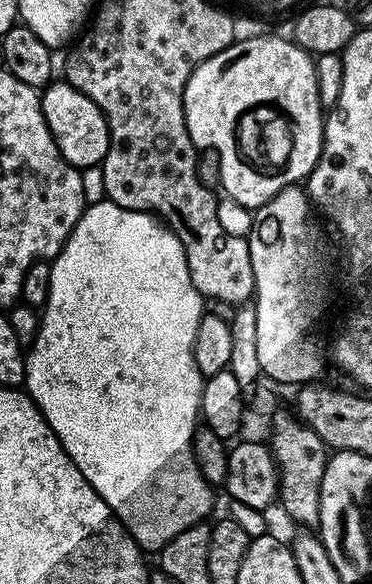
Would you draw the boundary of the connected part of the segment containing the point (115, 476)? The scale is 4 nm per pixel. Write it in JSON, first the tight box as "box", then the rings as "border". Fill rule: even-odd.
{"box":[25,200,213,552],"border":[[[106,200],[93,202],[84,209],[61,252],[51,262],[49,296],[41,308],[37,336],[25,354],[26,393],[31,395],[49,428],[53,428],[57,440],[65,448],[73,464],[77,464],[81,476],[89,480],[91,487],[131,532],[132,538],[147,552],[157,552],[166,542],[173,540],[173,536],[185,532],[185,528],[204,521],[211,510],[213,488],[197,468],[191,447],[196,425],[201,418],[199,405],[205,381],[193,356],[197,324],[205,313],[203,300],[203,295],[197,292],[189,276],[189,264],[185,260],[181,240],[177,240],[168,226],[163,225],[154,214],[145,214],[142,210],[126,210]]]}

